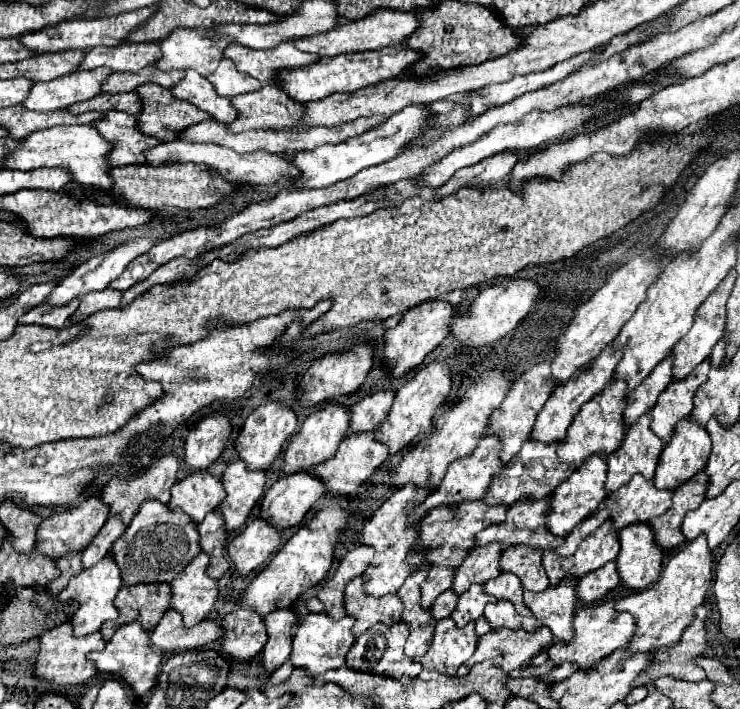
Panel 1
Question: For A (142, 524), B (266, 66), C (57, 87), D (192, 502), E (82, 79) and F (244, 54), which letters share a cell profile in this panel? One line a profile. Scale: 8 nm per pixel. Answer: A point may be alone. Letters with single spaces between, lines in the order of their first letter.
A
B F
C E
D

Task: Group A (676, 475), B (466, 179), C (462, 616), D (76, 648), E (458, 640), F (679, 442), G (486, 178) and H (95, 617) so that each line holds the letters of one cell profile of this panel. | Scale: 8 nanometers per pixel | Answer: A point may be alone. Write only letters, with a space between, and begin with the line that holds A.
A F
B G
C
D
E
H

